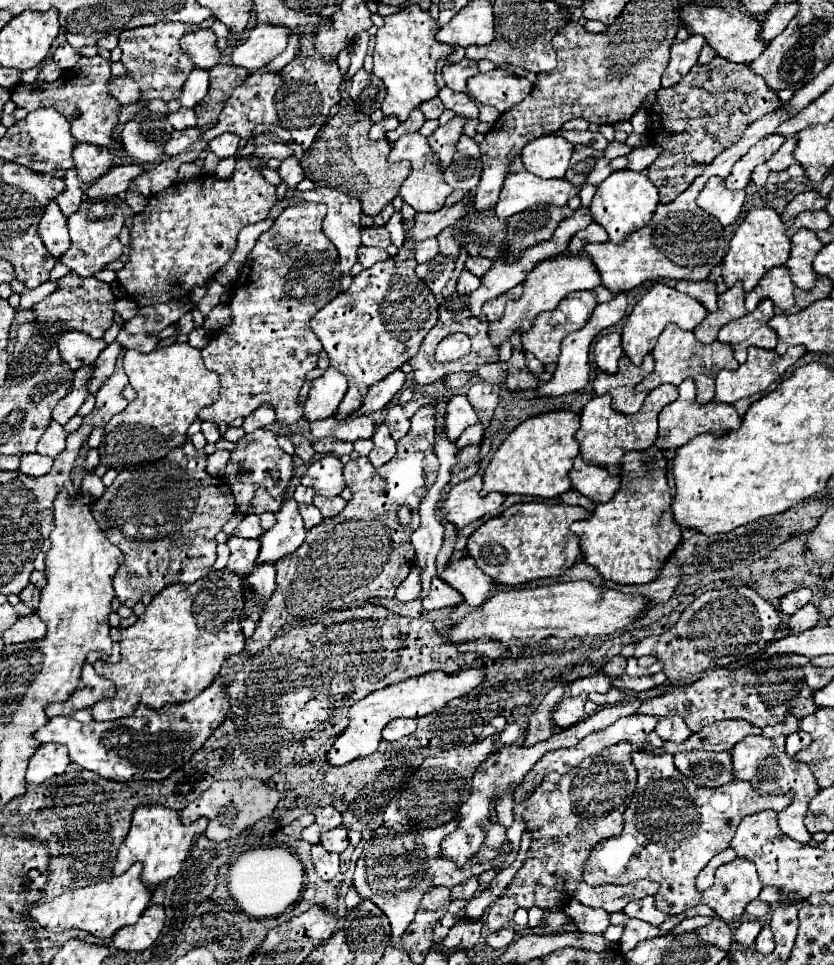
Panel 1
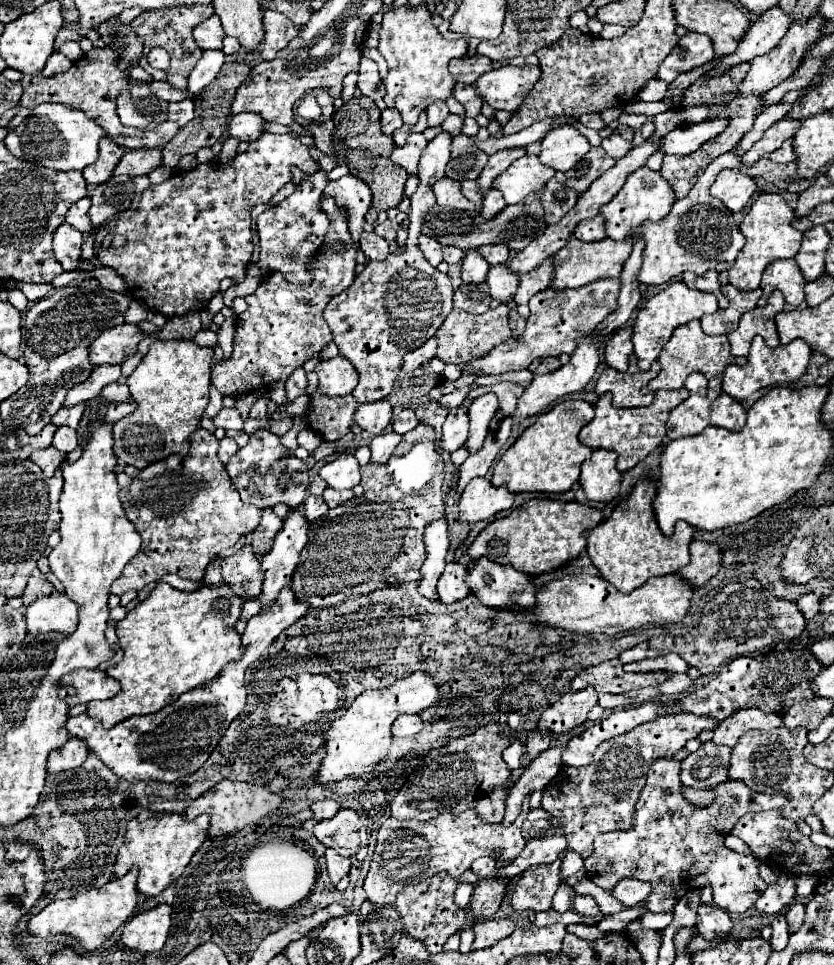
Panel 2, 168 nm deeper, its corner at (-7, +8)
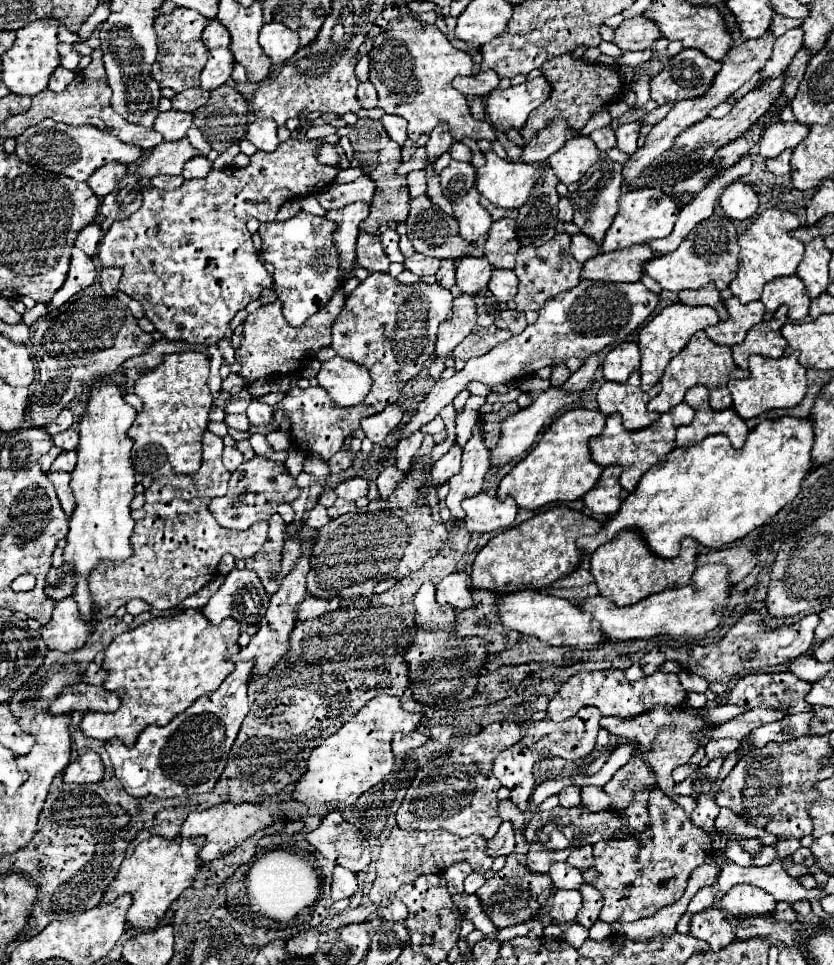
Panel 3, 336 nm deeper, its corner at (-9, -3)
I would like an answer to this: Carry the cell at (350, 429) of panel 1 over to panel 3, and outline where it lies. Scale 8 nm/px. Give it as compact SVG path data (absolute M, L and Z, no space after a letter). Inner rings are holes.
M390 405L382 413L366 417L362 421L362 431L372 443L382 445L388 439L388 435L400 425L400 421L402 421L402 411L396 405Z

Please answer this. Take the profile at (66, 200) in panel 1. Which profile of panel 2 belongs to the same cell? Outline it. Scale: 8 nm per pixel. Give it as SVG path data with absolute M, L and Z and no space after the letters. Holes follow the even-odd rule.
M86 196L86 198L78 200L78 202L68 210L66 222L68 222L70 226L74 226L78 232L88 234L88 232L92 230L92 222L90 222L90 218L88 218L88 210L90 210L90 198Z

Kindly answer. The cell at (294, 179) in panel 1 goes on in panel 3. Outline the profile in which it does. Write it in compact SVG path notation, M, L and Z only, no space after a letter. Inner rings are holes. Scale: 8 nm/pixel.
M300 211L286 221L260 223L262 255L274 265L274 291L284 305L284 317L292 327L302 325L312 313L328 303L338 285L338 257L332 243L336 225L326 217Z

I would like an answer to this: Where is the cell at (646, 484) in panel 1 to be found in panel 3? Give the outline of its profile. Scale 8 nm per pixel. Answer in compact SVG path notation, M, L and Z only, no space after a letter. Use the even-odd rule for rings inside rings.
M624 529L606 545L600 545L590 559L590 573L600 589L600 595L612 599L618 607L634 605L640 599L646 599L652 593L658 593L666 587L684 587L690 583L692 573L696 571L696 541L684 539L680 545L680 553L674 559L660 559L650 551L644 537L636 529Z

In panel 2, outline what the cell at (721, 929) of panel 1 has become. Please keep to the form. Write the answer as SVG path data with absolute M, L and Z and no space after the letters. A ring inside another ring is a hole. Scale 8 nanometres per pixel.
M700 904L698 906L698 932L706 938L706 940L714 940L718 936L726 936L732 930L732 920L728 916L728 912L720 910L714 904Z

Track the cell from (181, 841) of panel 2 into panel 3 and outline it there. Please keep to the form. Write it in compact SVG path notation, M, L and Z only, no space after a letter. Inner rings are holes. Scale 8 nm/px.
M140 831L128 845L124 861L120 865L120 871L116 879L106 887L104 901L114 901L122 893L132 893L134 901L128 909L128 923L132 927L140 927L144 931L156 929L160 925L160 919L172 905L172 901L178 899L178 895L192 885L198 869L200 869L200 849L204 847L204 837L174 837L164 839L150 835L148 831Z

